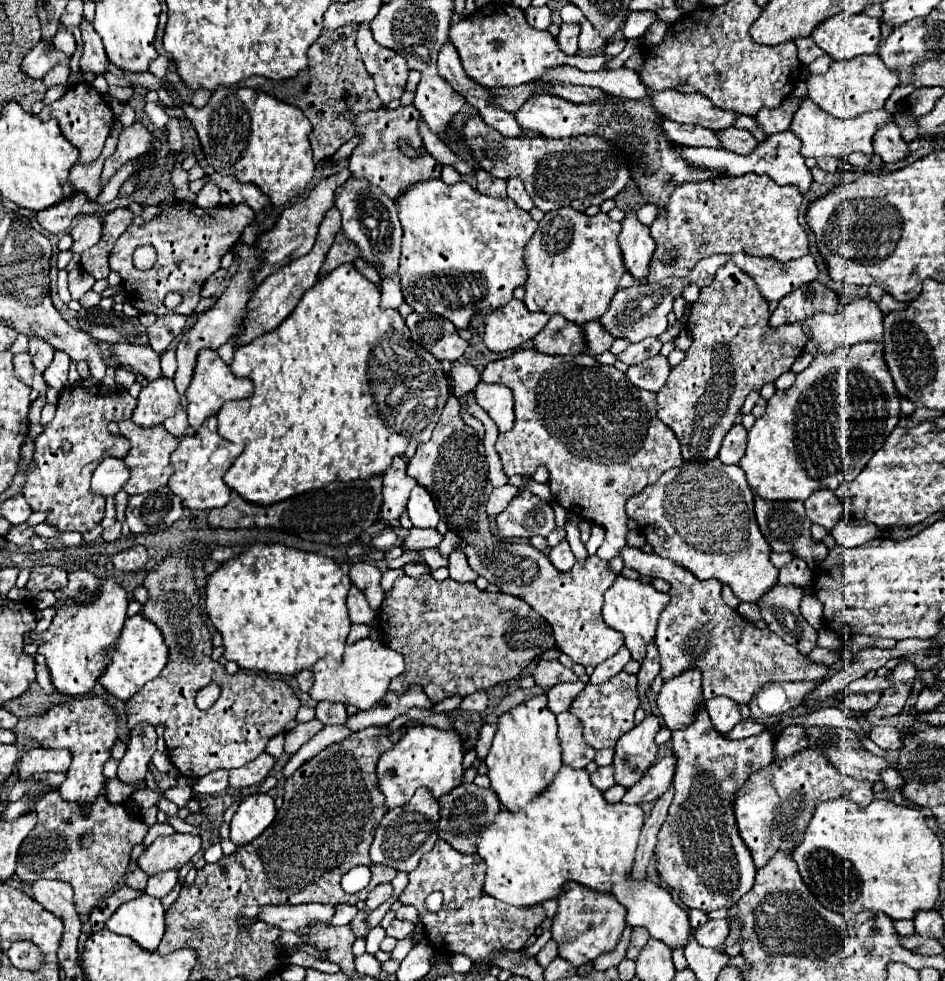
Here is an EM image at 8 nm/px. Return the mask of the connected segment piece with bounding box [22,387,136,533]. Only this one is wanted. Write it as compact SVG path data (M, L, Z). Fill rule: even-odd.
M66 387L62 391L52 423L48 423L44 433L34 439L34 463L22 489L32 511L46 511L46 521L56 525L60 531L84 533L94 529L104 519L104 497L92 493L90 477L100 461L108 455L126 455L130 447L128 441L124 437L114 437L108 431L108 423L130 419L134 407L136 399L130 397L126 389L118 389L110 395L94 395L84 387ZM62 441L72 443L72 451L68 455L62 453Z

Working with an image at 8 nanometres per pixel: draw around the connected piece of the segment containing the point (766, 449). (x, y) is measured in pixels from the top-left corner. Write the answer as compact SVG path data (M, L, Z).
M866 341L866 343L856 343L850 347L840 347L830 355L816 355L814 361L802 373L796 375L796 381L790 389L774 393L774 397L768 401L766 413L760 419L756 419L754 427L748 431L748 449L746 449L746 455L738 463L742 467L742 471L746 473L746 481L754 493L758 493L764 501L804 501L818 489L836 491L838 485L844 481L844 475L850 469L862 469L870 461L870 457L884 445L884 441L888 439L888 435L892 433L892 429L900 421L900 395L894 387L894 381L890 377L890 371L886 367L882 351L884 351L882 343L868 343Z

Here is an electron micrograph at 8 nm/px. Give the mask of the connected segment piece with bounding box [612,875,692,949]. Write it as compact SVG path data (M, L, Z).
M628 875L626 879L622 879L622 883L616 883L612 889L612 895L626 907L626 923L630 925L638 925L638 927L646 927L650 931L650 935L658 941L664 941L670 949L684 949L688 945L690 939L690 925L688 925L688 915L686 911L674 903L672 895L666 889L660 889L658 885L654 885L652 881L644 879L642 885L634 883L634 879Z

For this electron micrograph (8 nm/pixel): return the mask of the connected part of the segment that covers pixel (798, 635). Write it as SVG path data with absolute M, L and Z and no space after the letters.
M776 583L768 593L758 599L758 607L762 611L762 619L772 633L794 645L800 653L808 655L816 647L818 631L810 627L800 613L802 595L802 587Z

